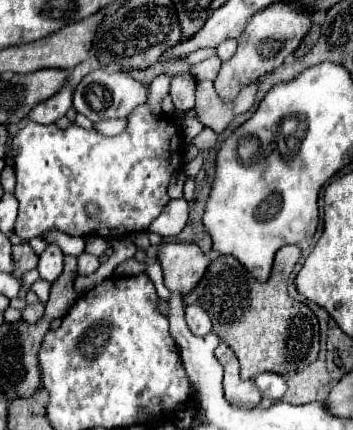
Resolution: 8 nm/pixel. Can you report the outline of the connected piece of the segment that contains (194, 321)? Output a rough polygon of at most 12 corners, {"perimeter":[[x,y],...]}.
{"perimeter":[[196,304],[186,306],[188,328],[196,336],[212,332],[210,316]]}

